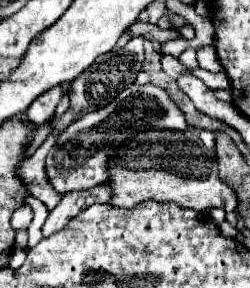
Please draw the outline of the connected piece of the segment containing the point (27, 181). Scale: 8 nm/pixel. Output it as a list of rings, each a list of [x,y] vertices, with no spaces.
[[[50,133],[40,148],[34,152],[34,156],[26,158],[24,162],[20,162],[20,168],[16,168],[16,174],[24,178],[24,186],[34,198],[60,198],[60,194],[54,188],[50,188],[44,174],[46,152],[49,152],[56,144],[57,137],[57,134]]]

